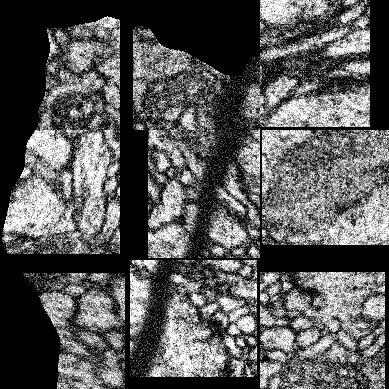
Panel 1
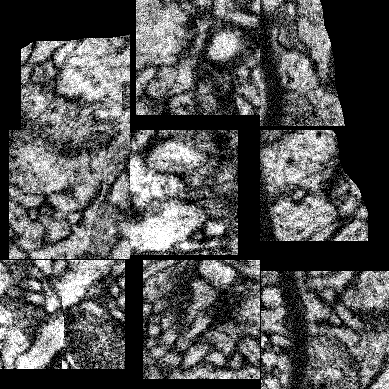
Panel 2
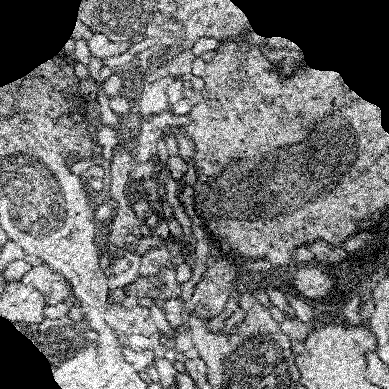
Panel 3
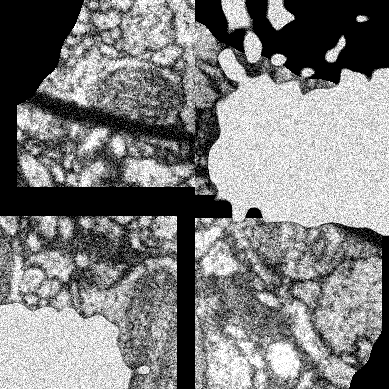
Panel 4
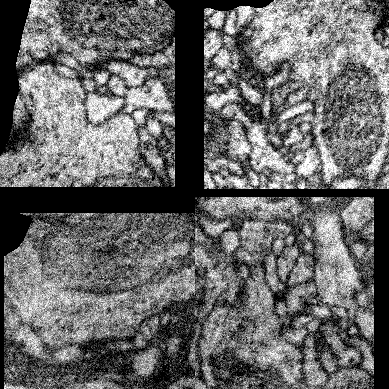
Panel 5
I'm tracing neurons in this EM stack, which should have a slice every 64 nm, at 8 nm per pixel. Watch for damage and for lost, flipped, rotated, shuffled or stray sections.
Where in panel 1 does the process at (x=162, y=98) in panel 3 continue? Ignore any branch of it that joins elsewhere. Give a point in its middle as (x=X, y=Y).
(x=278, y=337)

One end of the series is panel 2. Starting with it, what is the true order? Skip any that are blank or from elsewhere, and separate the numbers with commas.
2, 4, 5, 3, 1

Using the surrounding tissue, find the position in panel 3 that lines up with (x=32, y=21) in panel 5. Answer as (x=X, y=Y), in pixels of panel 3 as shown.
(x=205, y=8)

